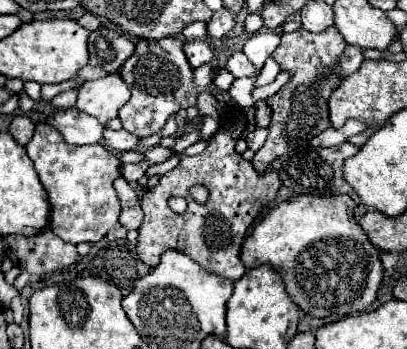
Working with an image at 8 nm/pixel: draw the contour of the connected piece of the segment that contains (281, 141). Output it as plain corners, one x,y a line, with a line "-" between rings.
329,27
321,33
309,33
305,29
297,29
293,33
283,33
279,47
273,51
273,59
281,65
283,71
291,75
291,79
267,101
273,109
271,125
269,125
269,137
265,145
255,153
253,167
257,171
265,171
273,159
307,145
317,133
325,131
329,123
329,97
339,87
341,75
335,75
335,69
339,67
339,59
345,51
345,39
337,29

